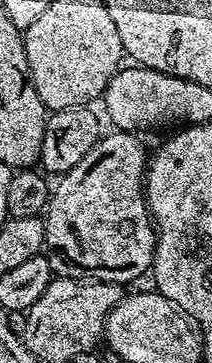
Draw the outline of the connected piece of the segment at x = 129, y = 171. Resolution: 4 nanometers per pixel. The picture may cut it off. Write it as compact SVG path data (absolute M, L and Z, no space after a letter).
M109 131L97 138L95 147L71 167L71 171L60 174L52 186L49 203L45 206L43 220L45 223L45 249L49 258L49 266L52 267L57 277L72 277L75 281L102 281L112 285L128 286L128 281L133 281L136 277L141 277L150 272L153 267L153 252L157 246L157 231L152 217L149 216L149 206L145 204L145 195L143 192L143 180L145 177L145 166L147 164L147 149L141 146L140 136L124 131Z

